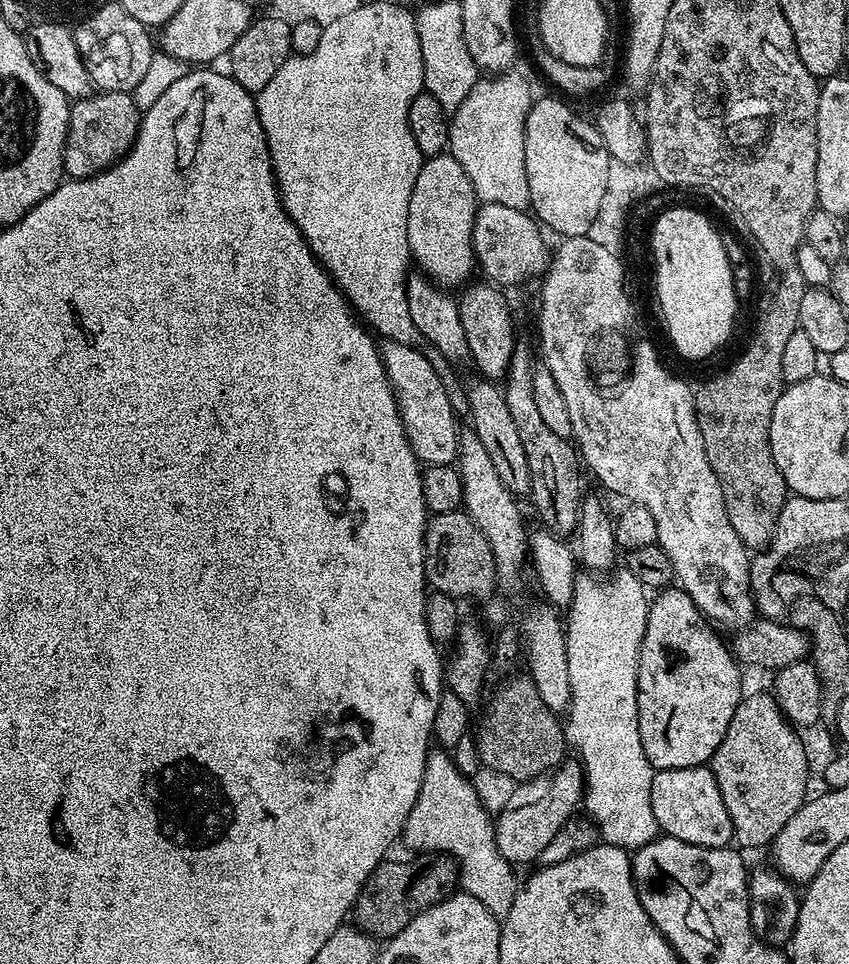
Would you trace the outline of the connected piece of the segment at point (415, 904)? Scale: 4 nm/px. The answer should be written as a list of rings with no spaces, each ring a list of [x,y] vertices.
[[[436,854],[425,860],[428,860],[425,864],[416,864],[413,868],[407,868],[404,864],[388,864],[389,862],[377,866],[356,899],[355,927],[376,938],[397,936],[419,912],[426,910],[431,904],[447,900],[457,891],[458,865],[452,857]]]

